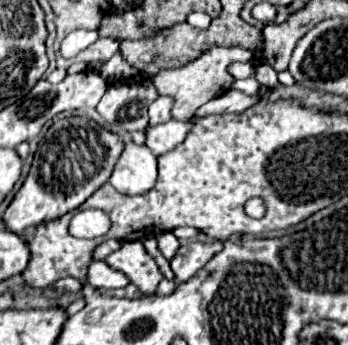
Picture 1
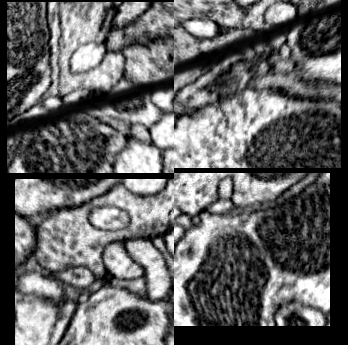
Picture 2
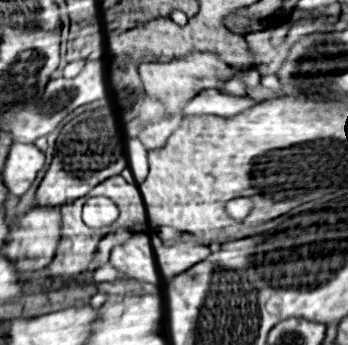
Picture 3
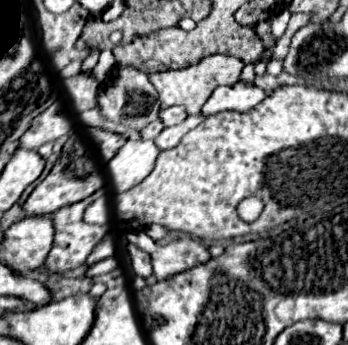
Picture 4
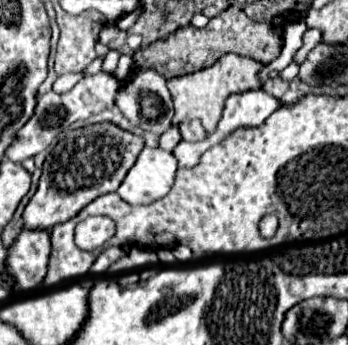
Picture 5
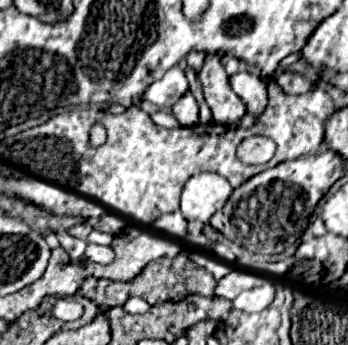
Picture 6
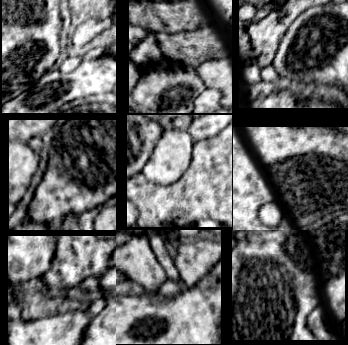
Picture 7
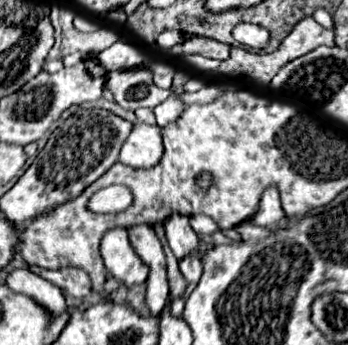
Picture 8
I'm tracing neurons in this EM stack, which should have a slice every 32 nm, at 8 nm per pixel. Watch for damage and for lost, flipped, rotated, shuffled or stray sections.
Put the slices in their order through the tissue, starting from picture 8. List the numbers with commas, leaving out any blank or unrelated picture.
8, 2, 6, 1, 7, 3, 4, 5

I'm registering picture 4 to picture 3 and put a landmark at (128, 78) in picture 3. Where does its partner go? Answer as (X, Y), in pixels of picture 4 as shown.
(139, 88)

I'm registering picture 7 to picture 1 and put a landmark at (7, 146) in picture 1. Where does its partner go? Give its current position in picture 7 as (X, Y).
(16, 141)

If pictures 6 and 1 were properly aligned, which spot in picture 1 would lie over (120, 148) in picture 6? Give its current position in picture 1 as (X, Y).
(226, 201)

